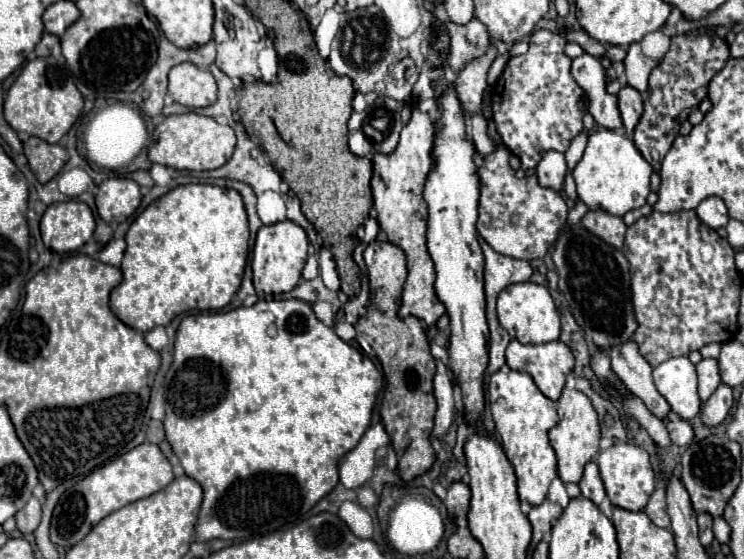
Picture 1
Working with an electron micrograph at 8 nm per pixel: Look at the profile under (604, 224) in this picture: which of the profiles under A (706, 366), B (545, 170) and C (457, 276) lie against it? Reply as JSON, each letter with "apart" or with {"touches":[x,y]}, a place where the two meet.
{"A":"apart","B":"apart","C":"apart"}

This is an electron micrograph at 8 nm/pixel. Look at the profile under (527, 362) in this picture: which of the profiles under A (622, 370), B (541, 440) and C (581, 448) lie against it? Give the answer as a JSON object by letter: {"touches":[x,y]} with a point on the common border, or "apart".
{"A":"apart","B":{"touches":[534,383]},"C":{"touches":[560,393]}}

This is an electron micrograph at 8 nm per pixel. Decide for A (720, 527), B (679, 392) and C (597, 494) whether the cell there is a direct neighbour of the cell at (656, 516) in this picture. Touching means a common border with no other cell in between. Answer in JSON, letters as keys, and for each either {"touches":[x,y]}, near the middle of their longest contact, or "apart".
{"A":"apart","B":"apart","C":"apart"}

